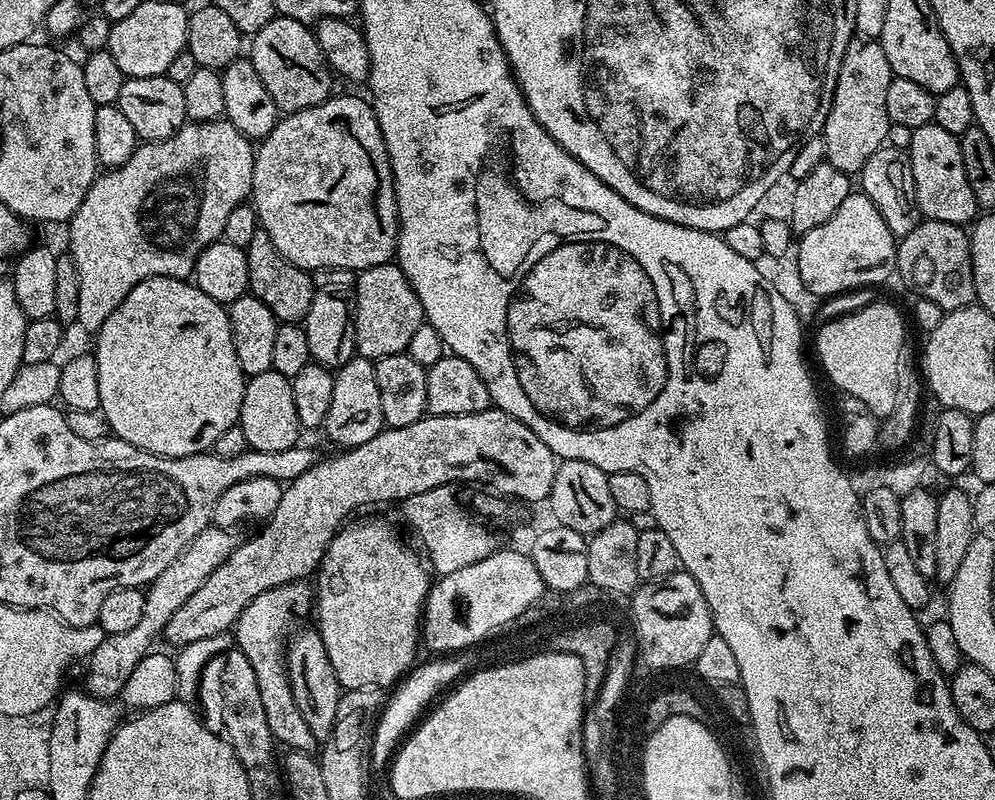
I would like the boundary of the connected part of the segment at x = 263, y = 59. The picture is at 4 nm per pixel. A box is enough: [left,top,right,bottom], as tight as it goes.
[250,14,333,113]

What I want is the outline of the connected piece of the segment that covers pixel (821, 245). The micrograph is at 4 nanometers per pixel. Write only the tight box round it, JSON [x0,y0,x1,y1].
[794,190,898,298]

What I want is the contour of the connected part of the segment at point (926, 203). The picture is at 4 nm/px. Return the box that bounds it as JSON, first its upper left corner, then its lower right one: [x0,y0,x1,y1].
[906,122,978,226]

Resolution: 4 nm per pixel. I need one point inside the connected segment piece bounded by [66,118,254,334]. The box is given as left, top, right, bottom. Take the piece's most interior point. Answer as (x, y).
(153, 216)

